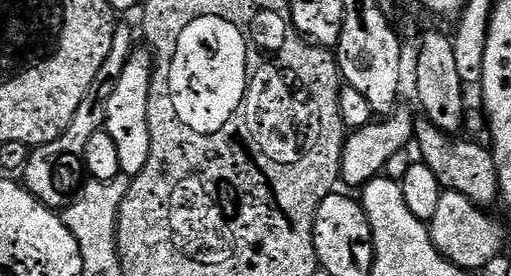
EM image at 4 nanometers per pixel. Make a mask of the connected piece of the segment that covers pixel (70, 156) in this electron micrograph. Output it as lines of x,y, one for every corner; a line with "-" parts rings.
119,25
112,36
112,48
108,51
108,60
104,60
100,72
96,72
96,80
92,80
92,88
88,88
84,100
80,100
80,108
76,108
76,116
72,116
72,124
68,124
66,131
56,140
52,140
43,146
35,146
31,149
30,159
25,168
22,169
20,178
25,185
26,191
36,200
44,203
49,210
61,212
67,206
73,204
74,199
78,197
78,191
84,185
84,175
86,174
86,165
82,163
84,160
84,148
88,144
88,139
95,132
100,132
104,129
106,117
108,116
108,99
112,97
112,92
116,88
120,76
124,73
124,64
128,64
128,56
135,48
136,42
134,42
133,32
128,27

